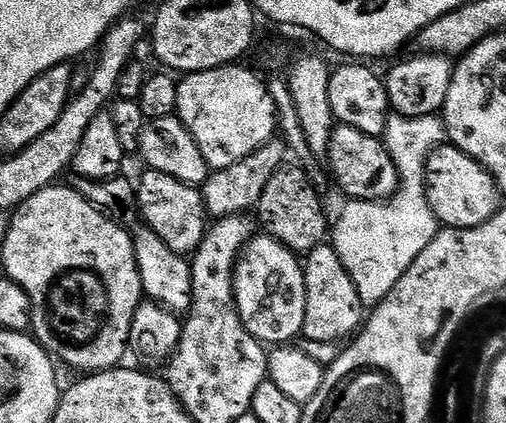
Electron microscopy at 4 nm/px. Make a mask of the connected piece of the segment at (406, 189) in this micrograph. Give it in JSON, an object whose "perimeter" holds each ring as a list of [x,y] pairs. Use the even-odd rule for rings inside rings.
{"perimeter":[[[390,116],[384,135],[386,150],[398,169],[400,189],[385,202],[347,201],[338,223],[332,226],[332,245],[340,256],[363,307],[373,308],[396,288],[408,268],[438,235],[440,223],[426,199],[426,157],[436,146],[443,145],[444,127],[441,117],[408,118]]]}

